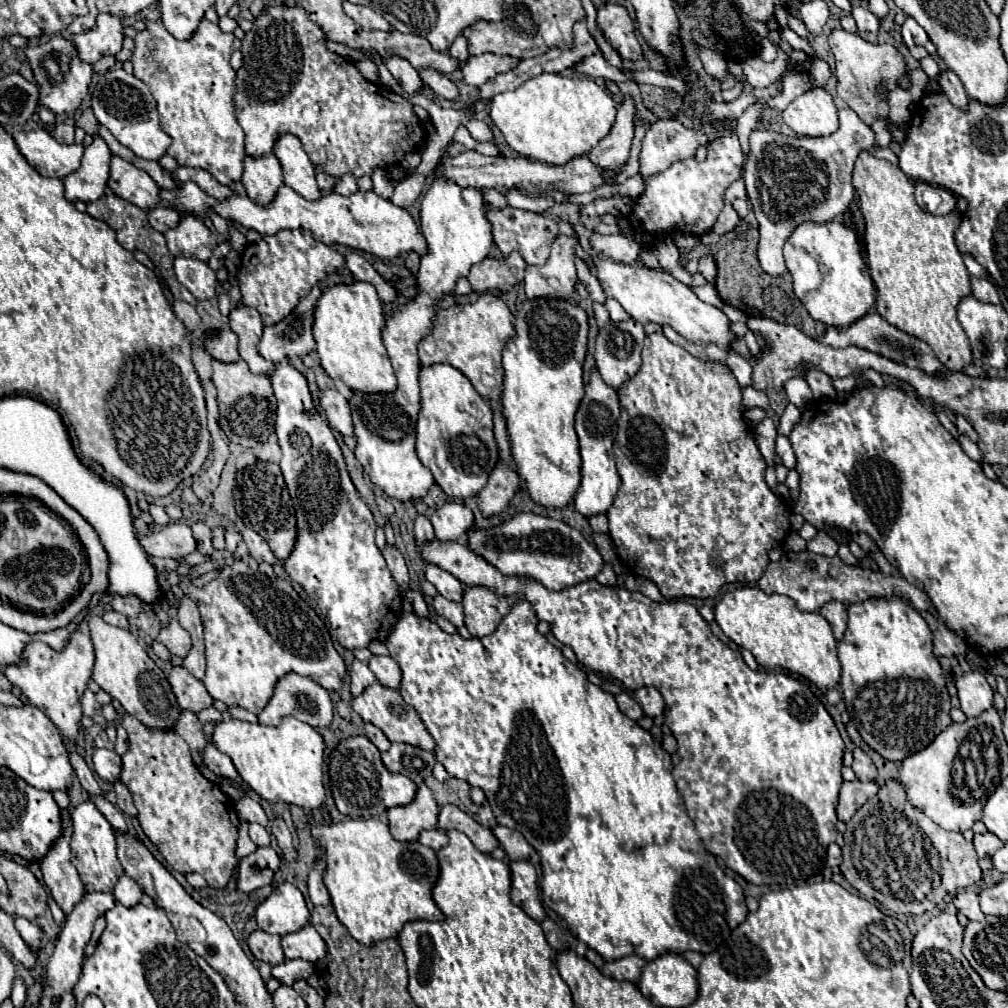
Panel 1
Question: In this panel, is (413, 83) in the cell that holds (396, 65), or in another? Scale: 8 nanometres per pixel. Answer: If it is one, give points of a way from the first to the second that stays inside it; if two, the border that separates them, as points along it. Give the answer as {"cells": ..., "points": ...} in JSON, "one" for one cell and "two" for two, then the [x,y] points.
{"cells":"one","points":[[404,70]]}

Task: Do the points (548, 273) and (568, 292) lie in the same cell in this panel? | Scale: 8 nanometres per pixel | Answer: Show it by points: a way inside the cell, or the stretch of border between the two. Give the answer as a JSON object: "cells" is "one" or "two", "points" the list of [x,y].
{"cells":"one","points":[[563,275]]}

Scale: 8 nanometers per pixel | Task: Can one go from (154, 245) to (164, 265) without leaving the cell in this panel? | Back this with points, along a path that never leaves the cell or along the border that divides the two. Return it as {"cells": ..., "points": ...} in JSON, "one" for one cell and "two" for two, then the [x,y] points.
{"cells":"one","points":[[157,257]]}

